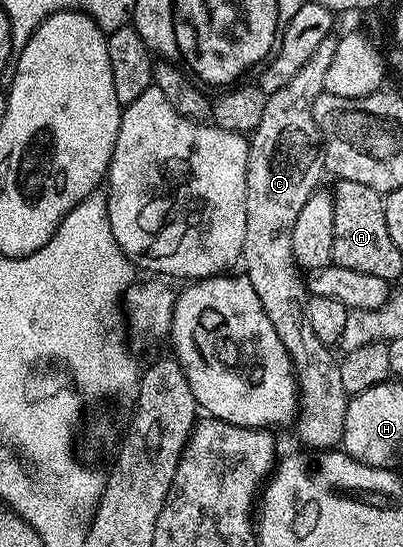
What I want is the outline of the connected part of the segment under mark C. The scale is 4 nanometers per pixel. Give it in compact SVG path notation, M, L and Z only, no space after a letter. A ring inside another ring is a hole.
M329 36L318 44L314 54L282 84L274 93L267 95L262 108L262 120L258 120L255 130L251 131L248 143L248 171L246 172L246 240L242 255L243 273L254 284L254 292L258 292L258 300L262 300L262 308L266 316L270 316L270 324L274 324L274 332L282 344L286 344L286 352L292 357L292 368L296 372L296 384L300 388L302 405L294 419L296 434L300 437L300 446L310 450L331 450L339 447L344 440L346 424L346 408L349 395L342 388L342 372L337 355L332 355L329 343L318 340L314 336L314 328L310 328L310 319L306 317L306 304L310 297L305 279L298 269L292 255L294 240L294 223L298 221L298 212L306 205L306 200L321 185L320 174L325 173L322 161L322 143L320 129L314 120L314 100L325 93L326 68L330 68L330 60L334 60L337 39Z

